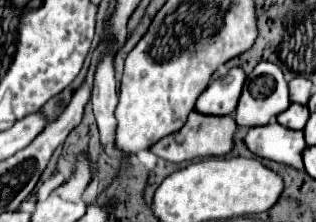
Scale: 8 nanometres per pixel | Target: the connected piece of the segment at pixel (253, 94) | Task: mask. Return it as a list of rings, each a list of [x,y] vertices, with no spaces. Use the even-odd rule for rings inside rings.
[[[261,61],[247,77],[235,109],[235,121],[241,127],[267,125],[271,117],[277,117],[289,105],[289,89],[281,69],[275,63]]]

